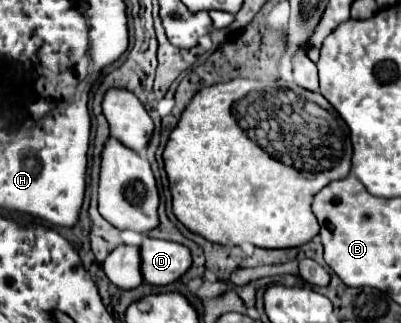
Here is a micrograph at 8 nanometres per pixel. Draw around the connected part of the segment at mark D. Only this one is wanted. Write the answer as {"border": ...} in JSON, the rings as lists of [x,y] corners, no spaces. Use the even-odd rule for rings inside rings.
{"border":[[[145,237],[141,243],[141,273],[149,285],[169,285],[191,265],[185,245]]]}

